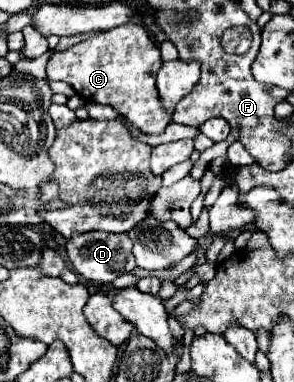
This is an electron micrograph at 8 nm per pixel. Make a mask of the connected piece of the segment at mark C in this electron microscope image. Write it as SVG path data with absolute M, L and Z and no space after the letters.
M127 22L113 30L93 34L63 52L55 52L47 62L47 76L51 80L63 80L71 84L73 90L87 102L113 106L141 132L161 134L171 118L167 116L167 112L163 112L155 88L159 66L159 48L153 44L147 28Z

